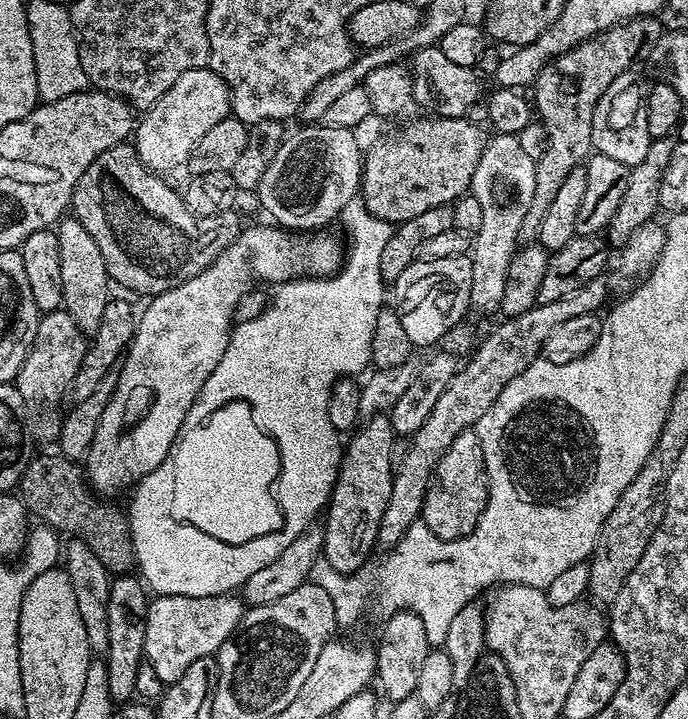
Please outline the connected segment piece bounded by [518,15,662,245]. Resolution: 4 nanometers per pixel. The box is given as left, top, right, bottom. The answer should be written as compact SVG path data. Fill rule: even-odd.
M655 15L636 17L614 25L613 28L574 45L560 56L555 56L537 75L534 83L534 112L539 123L546 126L548 141L546 154L535 160L534 199L530 201L530 210L526 210L526 215L522 217L522 230L518 230L521 245L539 241L542 217L550 207L551 200L558 195L562 182L570 178L570 170L581 167L593 151L592 127L598 98L602 98L614 78L633 67L632 59L643 48L648 48L651 44L653 47L661 35L660 22Z

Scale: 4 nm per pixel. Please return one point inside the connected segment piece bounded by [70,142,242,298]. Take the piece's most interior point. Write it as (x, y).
(150, 240)

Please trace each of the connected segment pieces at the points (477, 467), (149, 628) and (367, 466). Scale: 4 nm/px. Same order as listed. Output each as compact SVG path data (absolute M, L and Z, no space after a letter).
M475 430L460 432L442 454L424 495L422 523L438 538L457 540L469 536L488 501L488 466L486 450L478 442Z
M186 594L153 595L146 614L144 659L154 666L165 686L178 682L186 674L186 666L198 658L215 656L217 650L241 627L246 605L239 595L190 598Z
M381 414L371 417L367 422L361 423L359 427L351 433L352 441L348 444L348 449L338 460L336 470L336 482L332 485L332 497L328 499L326 515L322 520L324 530L324 546L322 549L323 559L328 559L328 564L336 572L351 574L360 571L369 563L368 555L372 548L377 547L376 535L378 526L382 522L382 514L386 514L386 502L390 502L392 493L392 474L394 471L394 456L392 460L392 422L387 415Z

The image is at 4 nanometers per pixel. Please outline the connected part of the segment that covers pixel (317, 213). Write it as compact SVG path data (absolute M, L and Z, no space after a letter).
M320 122L315 126L300 126L296 133L289 135L285 139L283 146L278 150L278 154L274 154L274 162L270 162L270 166L266 166L266 174L262 174L262 182L256 187L255 195L260 196L260 204L273 216L275 223L285 230L291 230L296 234L312 234L317 230L324 230L331 220L341 219L342 213L347 209L351 200L357 199L358 193L362 188L362 144L360 148L360 140L356 137L357 133L351 128L339 128L338 126L330 126L329 124Z

